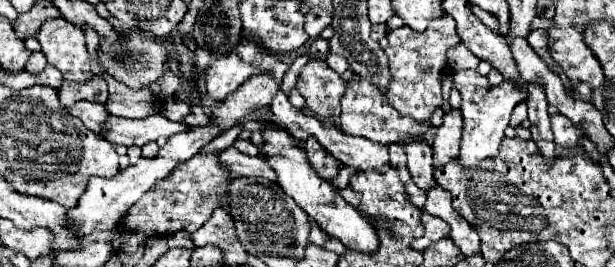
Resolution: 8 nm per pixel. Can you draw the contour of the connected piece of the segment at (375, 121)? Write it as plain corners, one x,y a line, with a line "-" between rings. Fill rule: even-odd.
354,76
350,80
350,86
346,94
342,96
342,116
340,116
340,130
344,134
362,136
385,146
400,142
400,140
412,140
418,136
428,134
432,128
430,120
418,122
410,116
400,115
386,100
386,96
368,80
362,80

